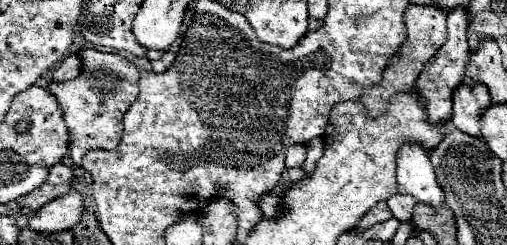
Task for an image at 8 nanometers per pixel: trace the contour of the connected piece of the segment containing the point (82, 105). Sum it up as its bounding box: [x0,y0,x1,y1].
[50,49,138,165]

